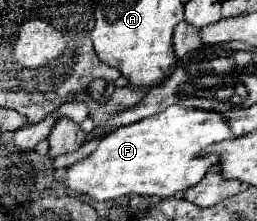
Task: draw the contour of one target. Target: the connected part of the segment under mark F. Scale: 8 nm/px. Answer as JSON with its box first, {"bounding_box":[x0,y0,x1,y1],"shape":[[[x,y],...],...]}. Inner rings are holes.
{"bounding_box":[64,106,234,202],"shape":[[[170,106],[162,114],[120,126],[106,134],[98,148],[86,158],[66,168],[64,182],[70,190],[86,194],[96,202],[116,200],[120,196],[174,196],[202,180],[212,164],[218,162],[216,154],[200,156],[200,152],[214,144],[234,138],[218,112]]]}

